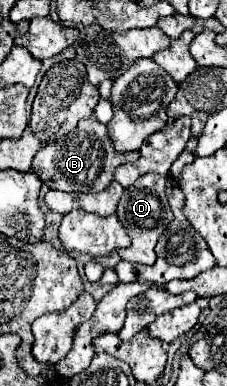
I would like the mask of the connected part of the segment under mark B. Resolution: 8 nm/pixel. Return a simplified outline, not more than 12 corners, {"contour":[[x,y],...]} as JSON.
{"contour":[[94,117],[44,145],[32,161],[48,189],[98,193],[118,153]]}

